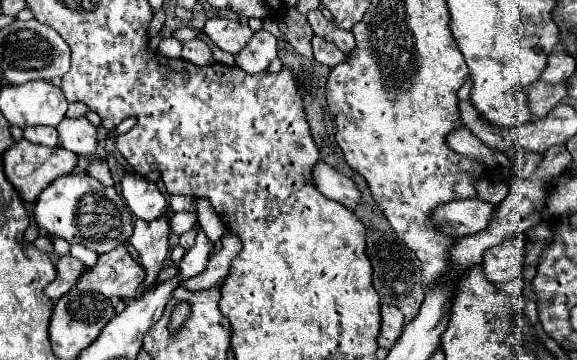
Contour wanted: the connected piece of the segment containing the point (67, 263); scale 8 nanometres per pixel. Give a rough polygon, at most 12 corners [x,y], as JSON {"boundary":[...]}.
{"boundary":[[56,259],[56,279],[44,289],[60,299],[86,269],[78,259]]}

